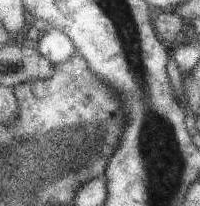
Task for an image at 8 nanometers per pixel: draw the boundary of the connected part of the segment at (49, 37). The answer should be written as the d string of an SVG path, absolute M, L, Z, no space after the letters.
M50 29L41 33L37 51L55 68L66 62L77 50L67 34Z

